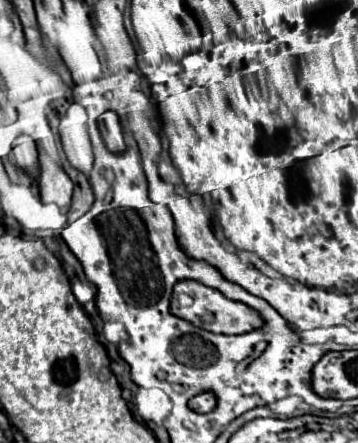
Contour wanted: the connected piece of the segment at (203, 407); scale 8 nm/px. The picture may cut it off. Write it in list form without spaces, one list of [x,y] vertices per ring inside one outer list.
[[[204,392],[204,394],[198,394],[198,396],[190,398],[188,406],[190,406],[194,412],[210,412],[210,410],[214,410],[214,406],[216,406],[216,398],[214,398],[214,394]]]

